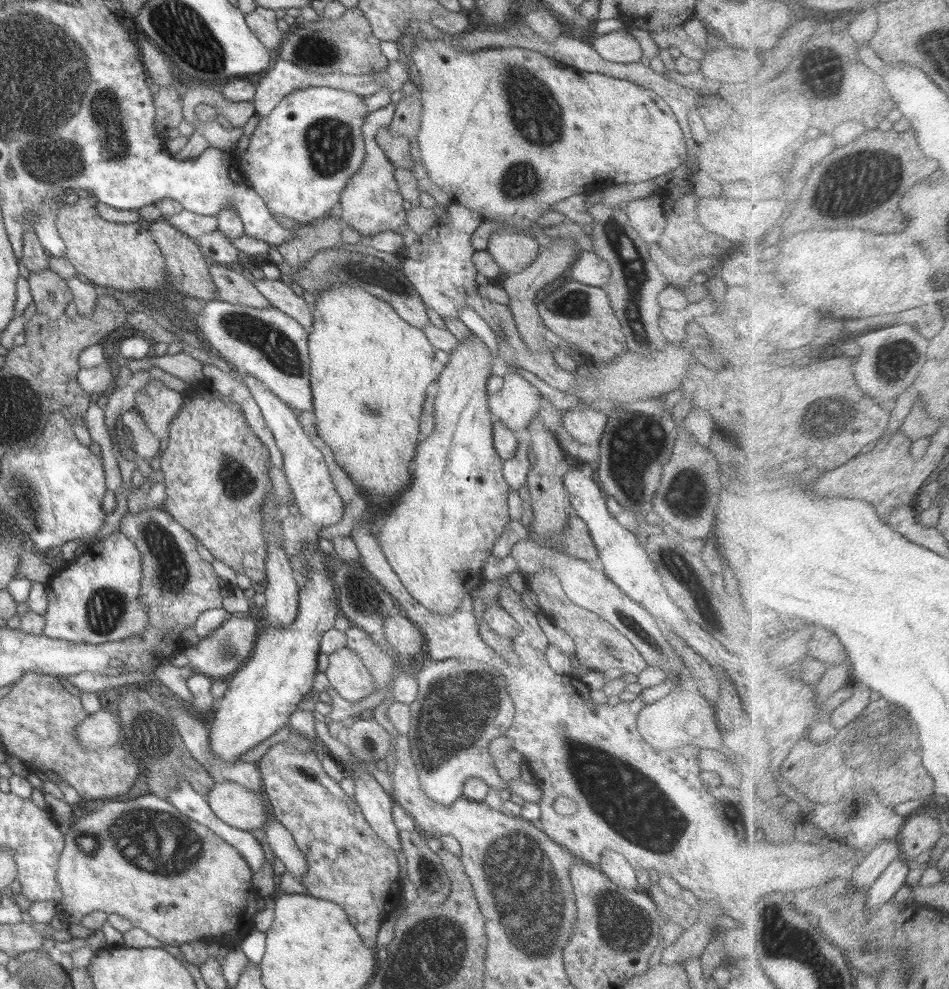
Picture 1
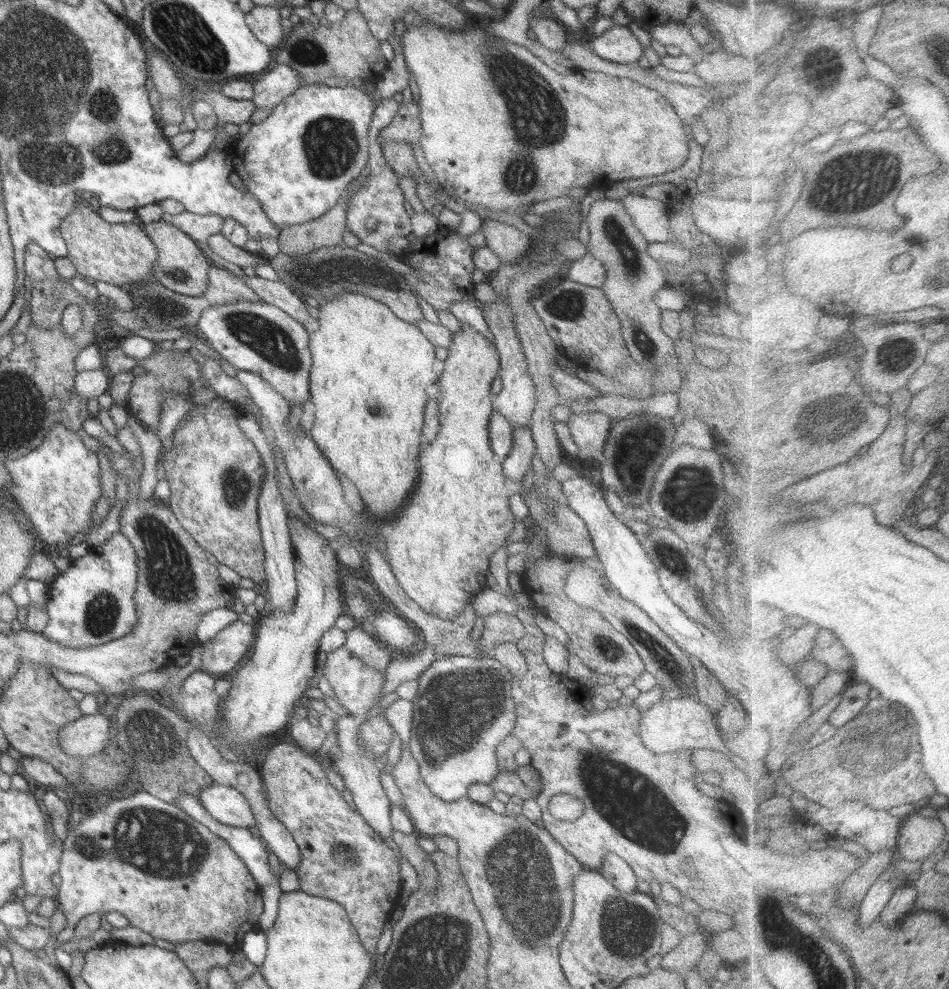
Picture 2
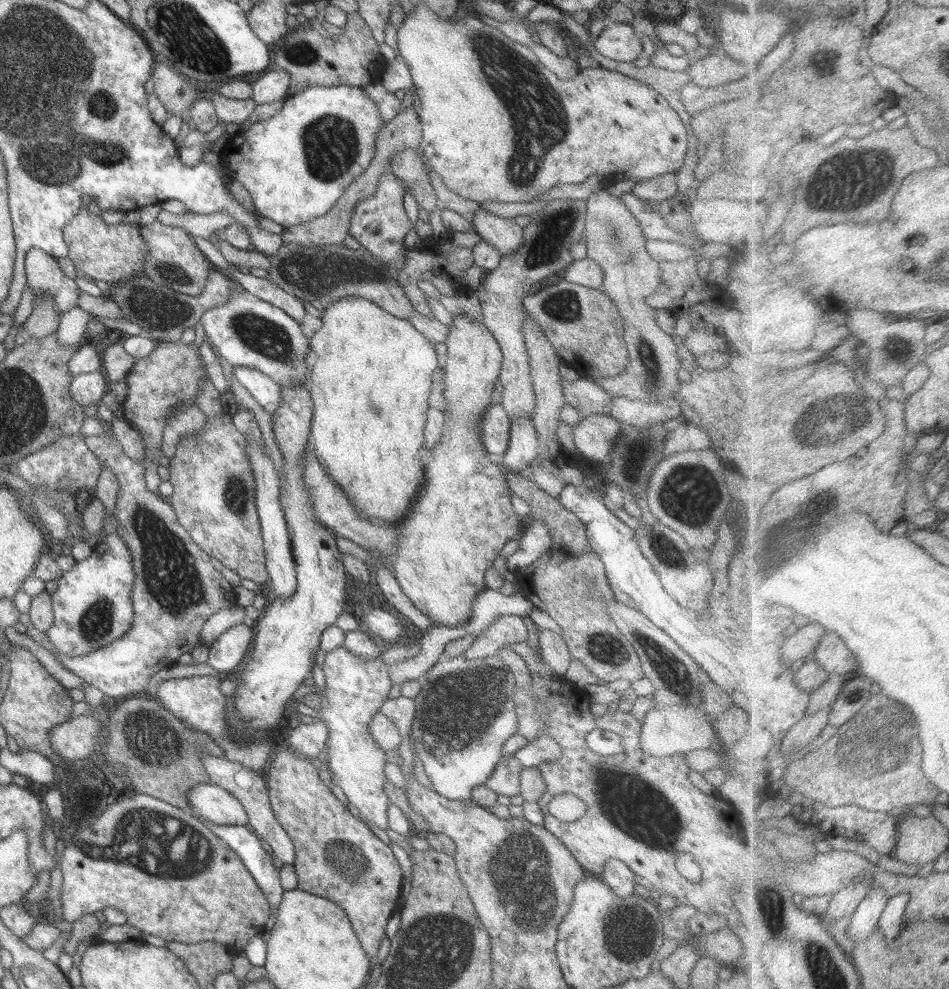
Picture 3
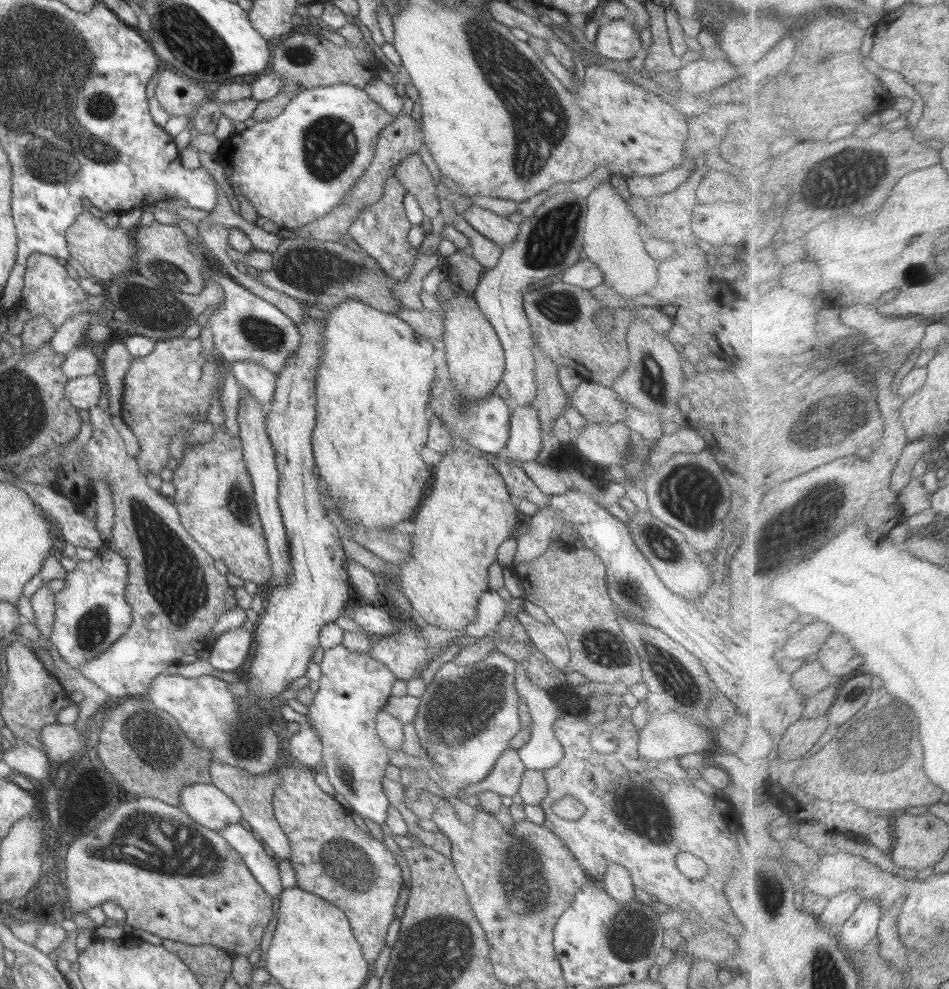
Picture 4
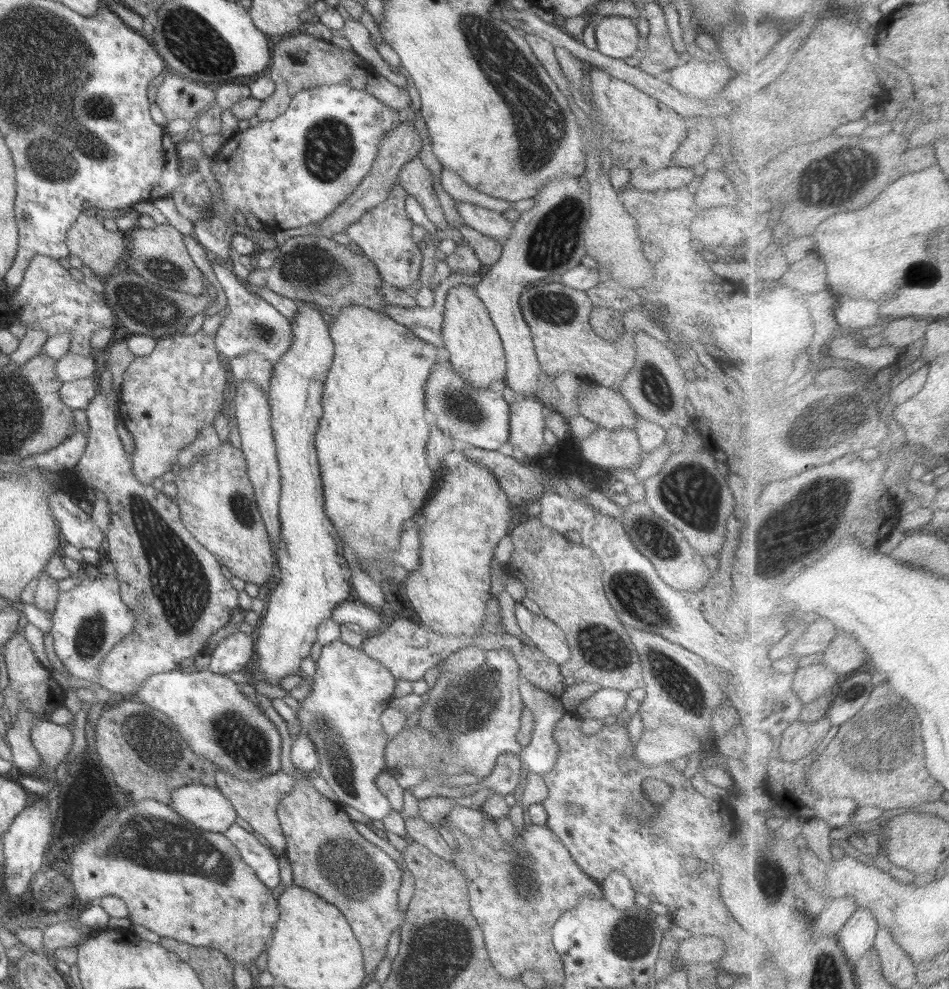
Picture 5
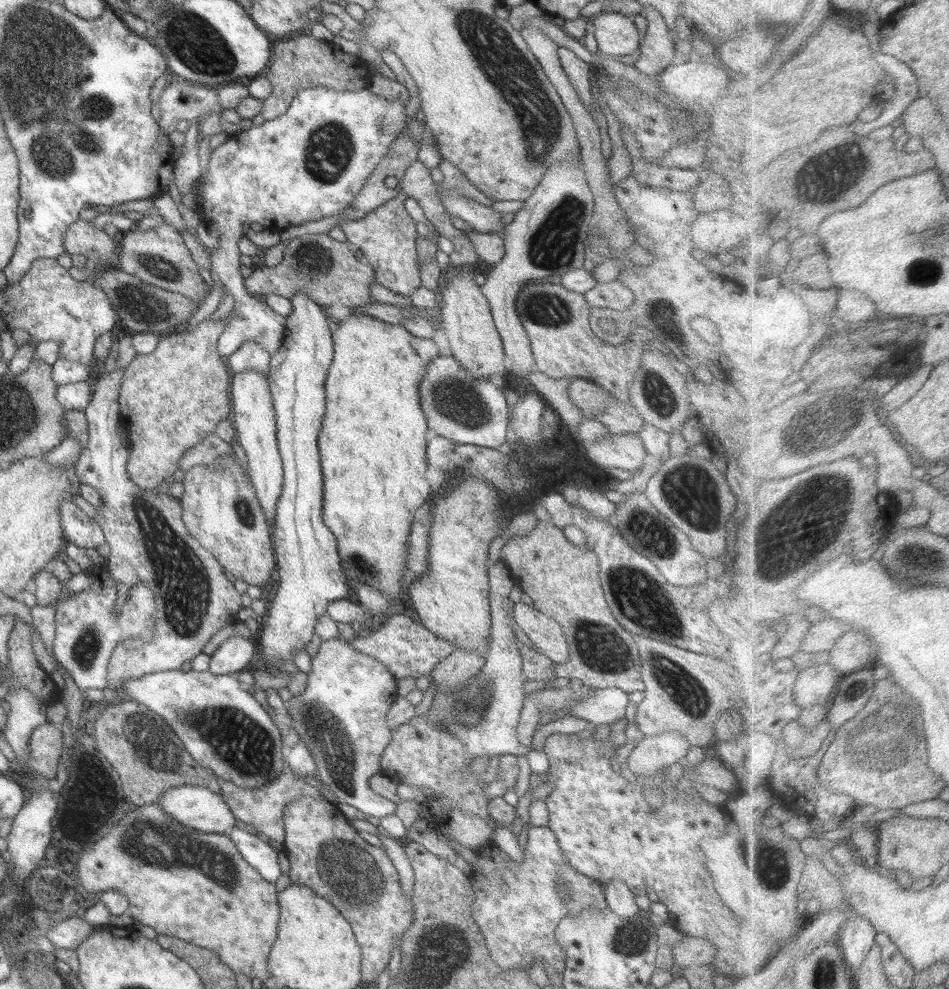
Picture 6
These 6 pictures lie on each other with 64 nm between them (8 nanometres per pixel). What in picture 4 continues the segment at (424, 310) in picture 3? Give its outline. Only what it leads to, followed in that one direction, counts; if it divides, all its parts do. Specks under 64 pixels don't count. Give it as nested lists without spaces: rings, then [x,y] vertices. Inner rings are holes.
[[[438,252],[430,255],[416,253],[416,262],[408,271],[408,277],[398,279],[391,286],[395,298],[405,308],[424,311],[425,307],[420,299],[420,294],[423,291],[422,280],[424,276],[429,276],[433,268],[441,267],[443,263],[444,258]]]

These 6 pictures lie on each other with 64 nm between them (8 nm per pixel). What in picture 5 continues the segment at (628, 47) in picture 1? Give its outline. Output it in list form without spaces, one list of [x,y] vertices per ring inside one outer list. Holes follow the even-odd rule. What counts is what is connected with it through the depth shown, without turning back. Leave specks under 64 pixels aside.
[[[604,16],[594,19],[594,34],[597,51],[623,60],[634,56],[638,50],[640,34],[636,29],[635,20],[620,16]]]

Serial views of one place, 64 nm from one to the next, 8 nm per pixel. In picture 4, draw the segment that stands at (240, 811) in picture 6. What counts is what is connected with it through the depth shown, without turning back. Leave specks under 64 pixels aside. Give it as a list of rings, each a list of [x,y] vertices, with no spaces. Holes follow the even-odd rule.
[[[209,761],[209,774],[212,785],[222,790],[240,808],[242,818],[250,824],[252,831],[256,832],[264,843],[270,846],[277,860],[288,860],[292,855],[289,839],[282,831],[273,814],[271,797],[275,788],[279,786],[279,777],[276,772],[266,774],[249,774],[246,770],[229,766],[218,761]]]

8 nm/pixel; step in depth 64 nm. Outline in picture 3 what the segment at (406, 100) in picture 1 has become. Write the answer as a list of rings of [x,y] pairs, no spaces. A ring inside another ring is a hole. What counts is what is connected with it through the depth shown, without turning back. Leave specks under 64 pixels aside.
[[[413,106],[402,108],[401,111],[392,120],[388,121],[380,132],[378,133],[378,140],[375,144],[375,156],[372,159],[370,166],[360,174],[359,177],[354,179],[354,182],[344,191],[344,194],[336,201],[334,205],[325,215],[316,217],[308,222],[297,224],[296,226],[290,226],[285,228],[281,233],[283,244],[298,244],[298,246],[314,246],[314,244],[341,244],[349,233],[351,225],[350,217],[354,213],[354,207],[356,203],[360,203],[360,200],[368,195],[374,193],[378,181],[380,181],[380,175],[382,173],[390,172],[390,155],[394,151],[400,151],[400,149],[412,148],[417,149],[422,142],[422,123],[419,119],[419,115]]]

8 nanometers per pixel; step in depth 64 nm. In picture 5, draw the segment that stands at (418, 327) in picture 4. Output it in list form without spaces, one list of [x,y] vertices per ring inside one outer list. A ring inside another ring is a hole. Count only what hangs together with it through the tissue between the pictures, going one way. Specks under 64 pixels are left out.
[[[451,273],[449,277],[439,283],[434,288],[435,304],[432,308],[421,308],[416,306],[407,308],[402,306],[390,305],[381,314],[386,314],[388,318],[392,318],[395,322],[406,326],[409,330],[415,327],[429,328],[436,334],[441,334],[444,323],[445,301],[448,291],[454,286],[460,285],[464,279],[460,273]]]

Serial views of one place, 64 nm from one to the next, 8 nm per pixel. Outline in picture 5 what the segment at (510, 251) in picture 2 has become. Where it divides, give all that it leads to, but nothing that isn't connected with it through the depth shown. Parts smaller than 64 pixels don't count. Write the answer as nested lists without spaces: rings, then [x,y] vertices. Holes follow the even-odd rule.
[[[456,201],[455,207],[464,223],[474,230],[481,232],[484,236],[496,238],[496,240],[502,242],[506,238],[510,238],[514,222],[510,222],[510,220],[504,218],[500,212],[488,210],[470,202]]]

